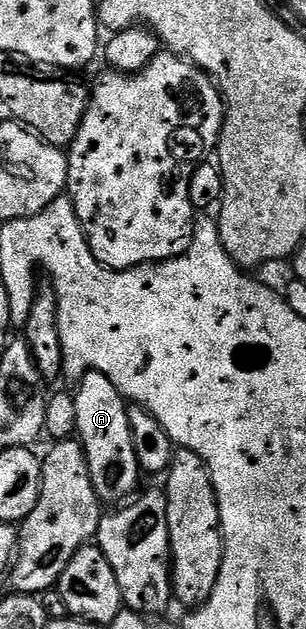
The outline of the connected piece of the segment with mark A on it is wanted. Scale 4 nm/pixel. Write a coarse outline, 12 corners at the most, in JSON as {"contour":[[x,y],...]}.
{"contour":[[101,372],[74,388],[76,436],[102,502],[142,479],[128,404]]}

